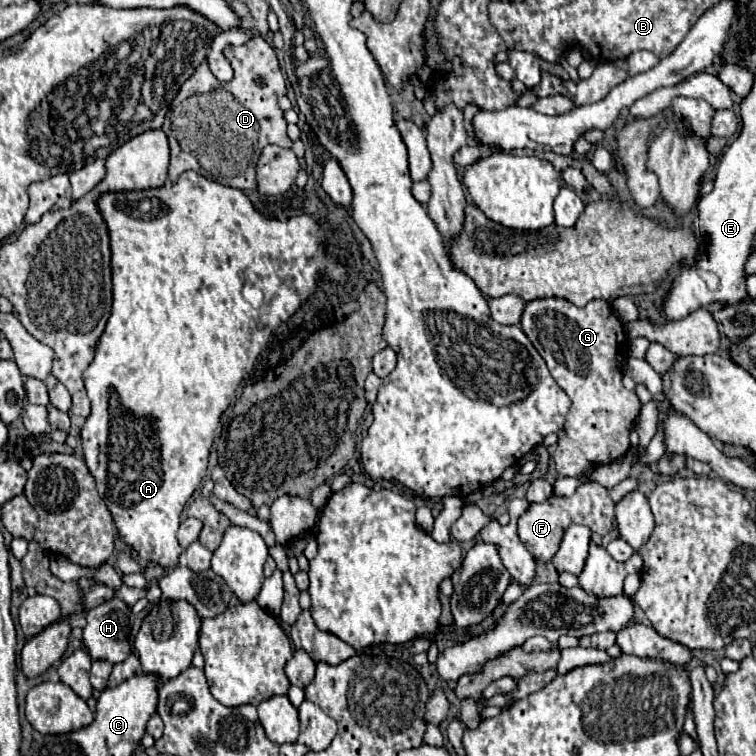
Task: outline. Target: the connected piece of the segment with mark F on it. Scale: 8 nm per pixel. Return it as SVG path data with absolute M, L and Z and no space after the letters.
M591 481L579 485L571 497L559 497L553 493L545 503L531 503L527 511L519 517L519 537L535 559L551 561L551 557L559 549L565 529L573 523L585 525L591 531L597 531L599 535L607 535L615 523L615 503L609 497L609 489Z

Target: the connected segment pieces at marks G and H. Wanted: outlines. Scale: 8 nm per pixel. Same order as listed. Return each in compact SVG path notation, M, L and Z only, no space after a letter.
M561 297L533 299L533 301L525 303L523 315L521 315L521 329L525 331L525 335L529 337L529 341L535 345L535 349L539 351L539 355L545 359L545 363L547 363L547 367L549 367L553 379L561 385L561 389L565 389L565 393L571 397L571 403L573 403L571 409L569 409L567 421L565 421L565 433L567 433L567 435L565 435L563 439L559 439L557 451L555 451L555 457L553 457L553 459L555 459L555 469L557 469L557 473L563 475L563 477L573 477L573 475L583 473L583 471L585 471L587 467L591 467L591 465L599 465L599 463L605 463L605 465L607 465L609 461L615 461L617 457L623 457L623 455L627 453L627 449L629 449L629 431L635 427L637 415L639 415L639 411L641 411L641 403L639 403L639 399L637 399L637 395L635 395L633 391L627 391L627 389L623 387L623 363L625 363L625 359L627 359L627 339L625 339L625 337L619 337L619 331L623 331L623 329L617 327L617 317L615 317L615 313L613 313L609 301L605 301L605 299L595 299L595 301L587 303L585 307L575 307L571 301L565 301L565 299L561 299Z
M111 599L105 601L99 607L93 607L87 611L87 625L83 627L83 643L93 659L103 659L109 661L111 665L121 663L127 659L131 653L131 643L129 643L129 607L123 601Z

